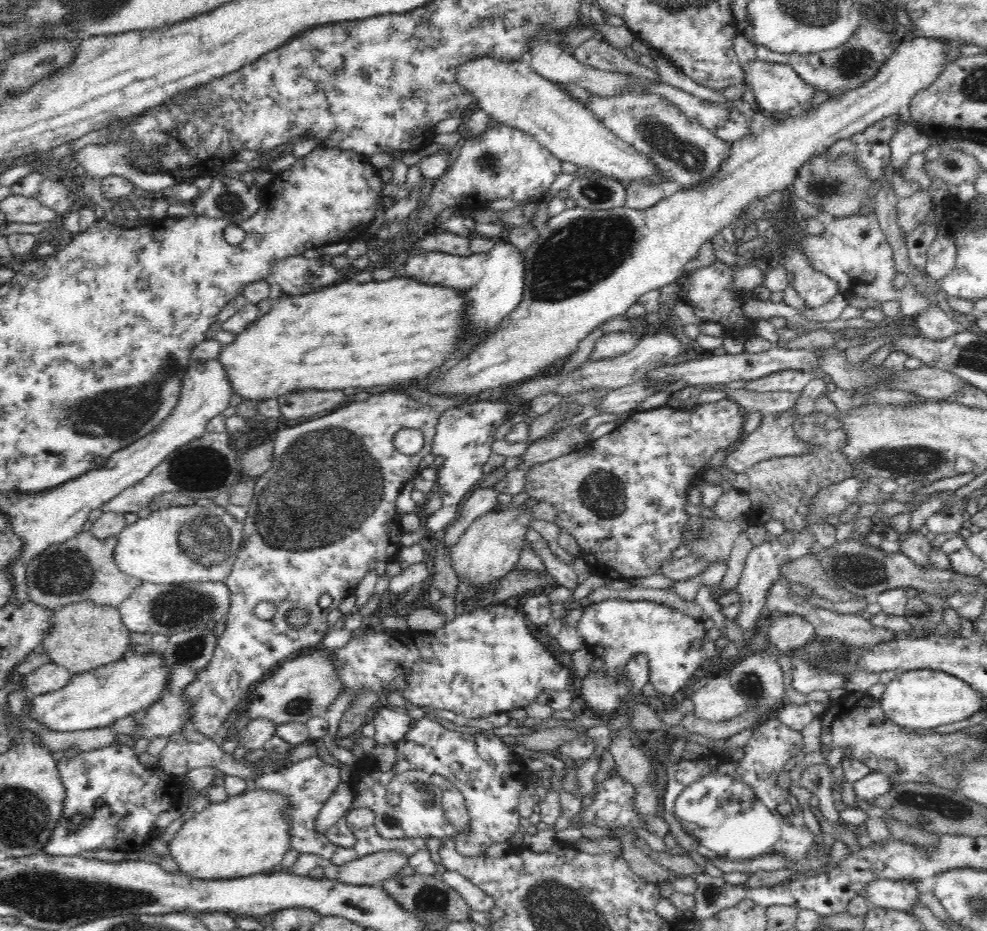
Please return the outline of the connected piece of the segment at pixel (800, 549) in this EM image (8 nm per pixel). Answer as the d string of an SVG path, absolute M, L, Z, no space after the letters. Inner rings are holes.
M804 528L804 530L796 532L794 542L787 547L782 547L777 540L773 542L765 541L762 545L753 547L748 553L743 571L741 572L741 578L736 588L737 593L740 594L740 611L733 618L733 621L742 629L744 636L742 644L748 644L755 636L754 625L756 624L756 620L766 613L766 594L772 588L772 584L778 582L782 577L780 576L780 568L786 562L792 562L792 560L808 555L816 544L815 535L811 532L806 532Z

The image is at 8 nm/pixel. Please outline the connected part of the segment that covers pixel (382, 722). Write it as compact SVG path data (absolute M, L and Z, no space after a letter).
M384 707L374 713L372 721L375 724L375 746L390 746L404 738L410 728L411 719L406 711Z

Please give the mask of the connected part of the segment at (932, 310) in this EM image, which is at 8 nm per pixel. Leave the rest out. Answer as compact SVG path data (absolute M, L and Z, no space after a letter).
M933 305L928 310L916 316L919 334L930 340L942 340L956 334L956 323L952 316L945 313L940 307Z

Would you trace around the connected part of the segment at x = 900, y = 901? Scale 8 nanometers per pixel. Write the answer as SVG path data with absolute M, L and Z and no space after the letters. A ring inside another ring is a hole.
M874 880L864 888L862 894L873 907L911 912L916 904L922 904L919 892L910 880Z

